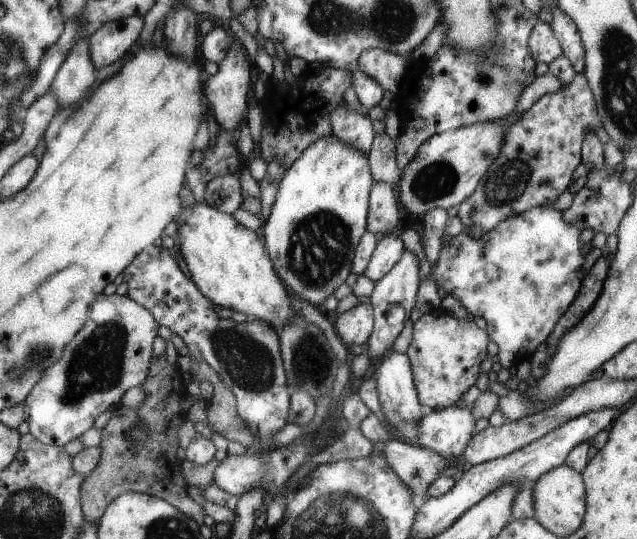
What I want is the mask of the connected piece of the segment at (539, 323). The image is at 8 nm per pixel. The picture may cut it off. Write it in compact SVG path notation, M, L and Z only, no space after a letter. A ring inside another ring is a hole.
M544 205L541 207L531 208L529 211L511 216L504 222L500 223L492 231L483 233L481 238L471 238L471 236L464 234L463 232L458 236L451 237L449 241L445 241L443 248L440 251L438 262L434 268L431 269L433 278L438 288L444 288L449 295L454 295L459 298L464 306L474 316L479 316L487 321L486 332L492 333L493 342L499 347L499 365L497 368L503 369L515 369L517 366L527 359L531 360L531 356L536 353L536 349L540 347L548 337L552 335L556 324L563 318L563 315L571 307L573 302L576 301L576 297L580 293L580 289L583 287L583 281L589 269L585 269L586 256L582 254L581 246L581 234L582 230L578 225L569 223L564 220L564 212L560 212L557 208L553 208L552 205Z

